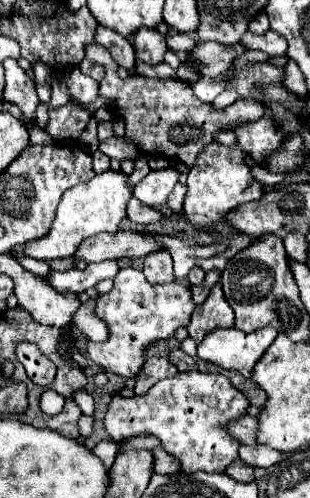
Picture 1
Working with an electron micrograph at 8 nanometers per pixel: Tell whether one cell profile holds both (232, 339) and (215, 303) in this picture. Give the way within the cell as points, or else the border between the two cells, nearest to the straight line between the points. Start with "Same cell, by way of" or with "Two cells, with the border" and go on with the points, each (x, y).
Two cells, with the border (198, 344), (201, 344), (202, 340), (205, 340), (205, 337), (209, 335), (210, 332), (213, 332), (216, 328), (234, 327)

